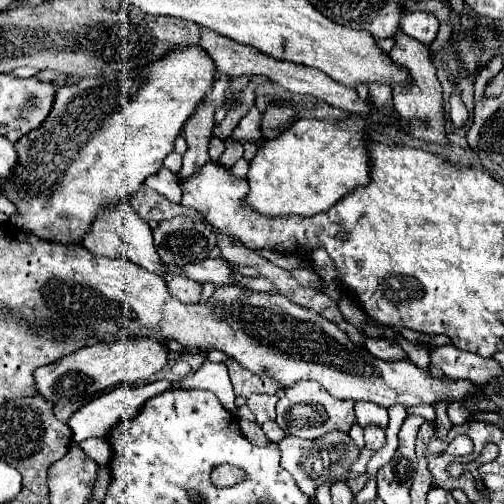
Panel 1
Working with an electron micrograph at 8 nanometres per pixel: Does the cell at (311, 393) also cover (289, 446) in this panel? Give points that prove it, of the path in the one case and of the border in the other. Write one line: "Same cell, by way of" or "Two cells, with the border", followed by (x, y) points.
Two cells, with the border (286, 435), (298, 436), (300, 439), (305, 440), (323, 439), (323, 436), (330, 435), (330, 433), (336, 431), (343, 432), (344, 435), (349, 435)

